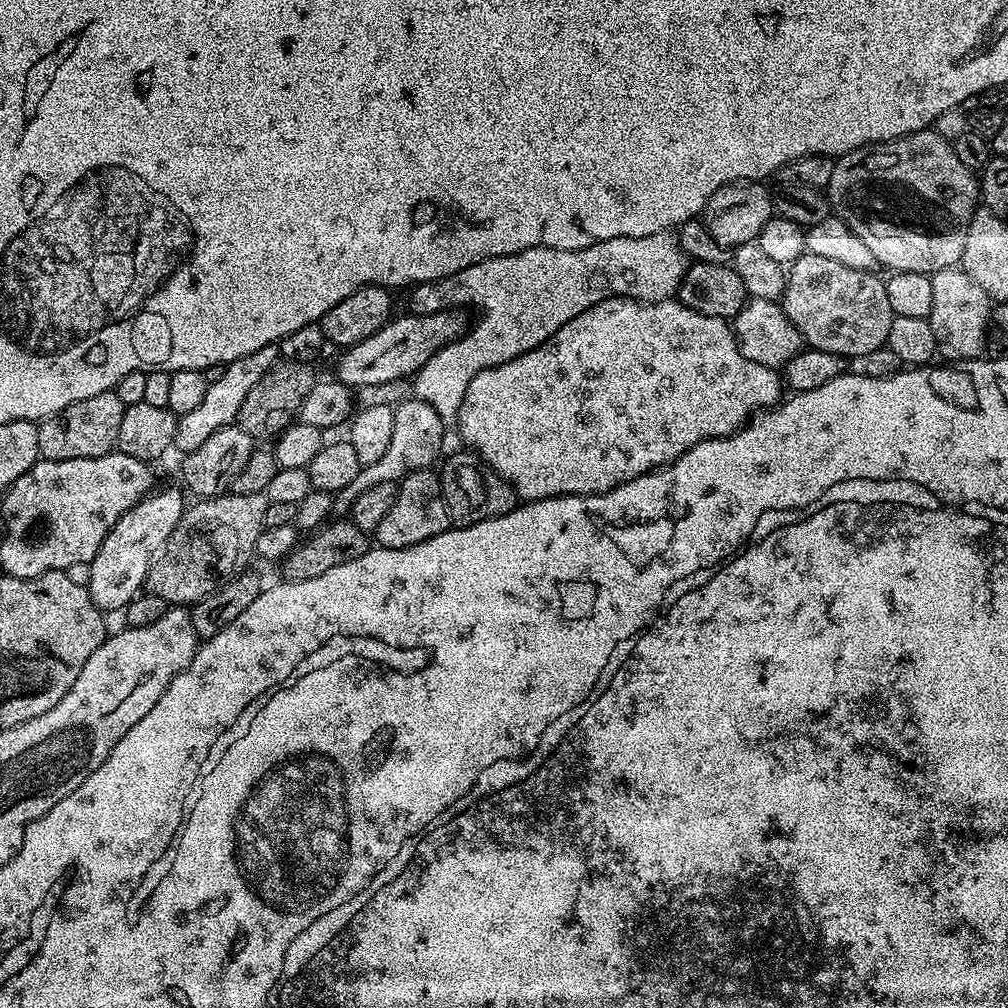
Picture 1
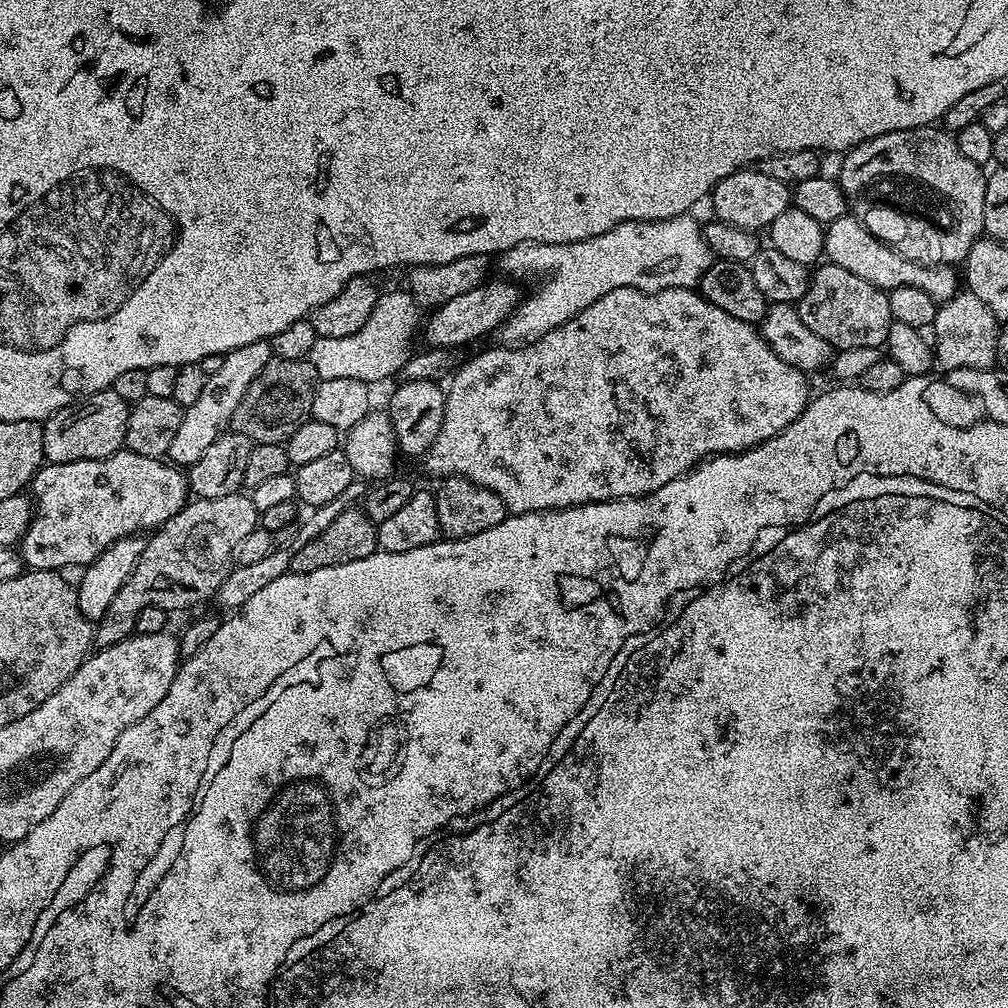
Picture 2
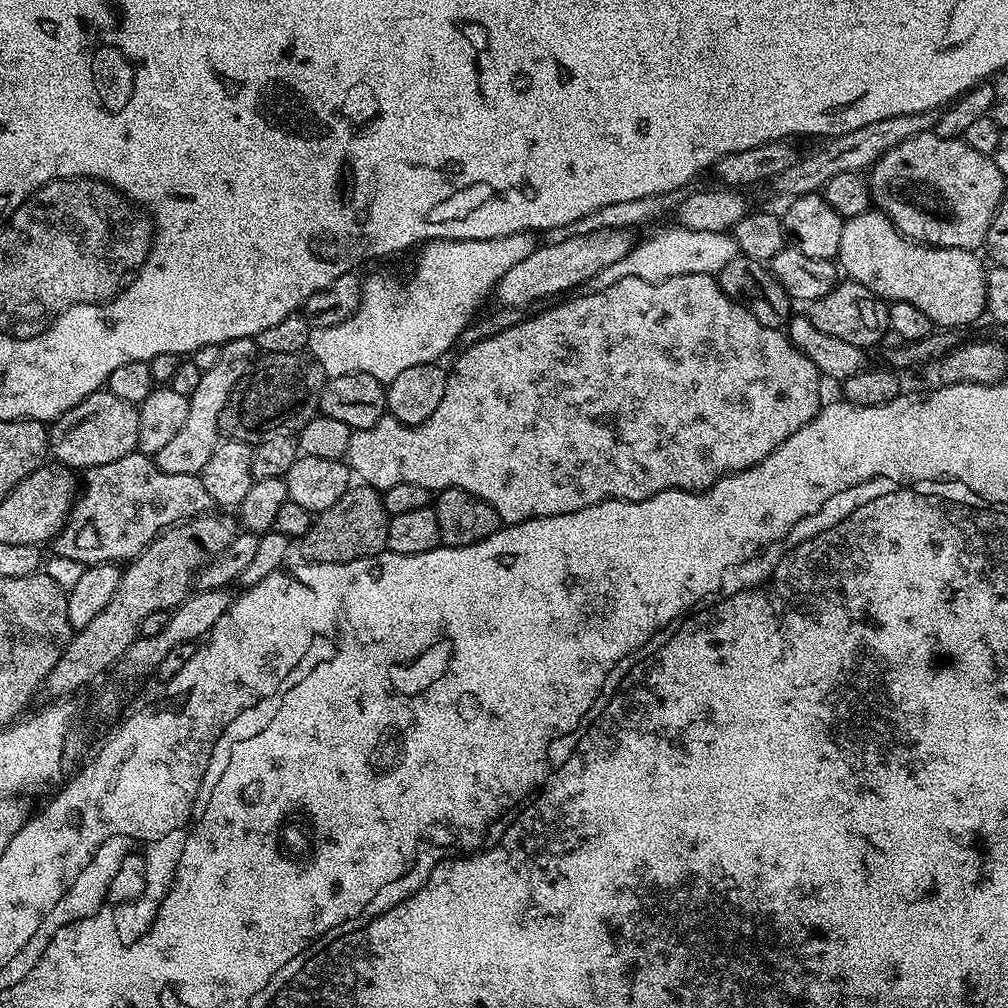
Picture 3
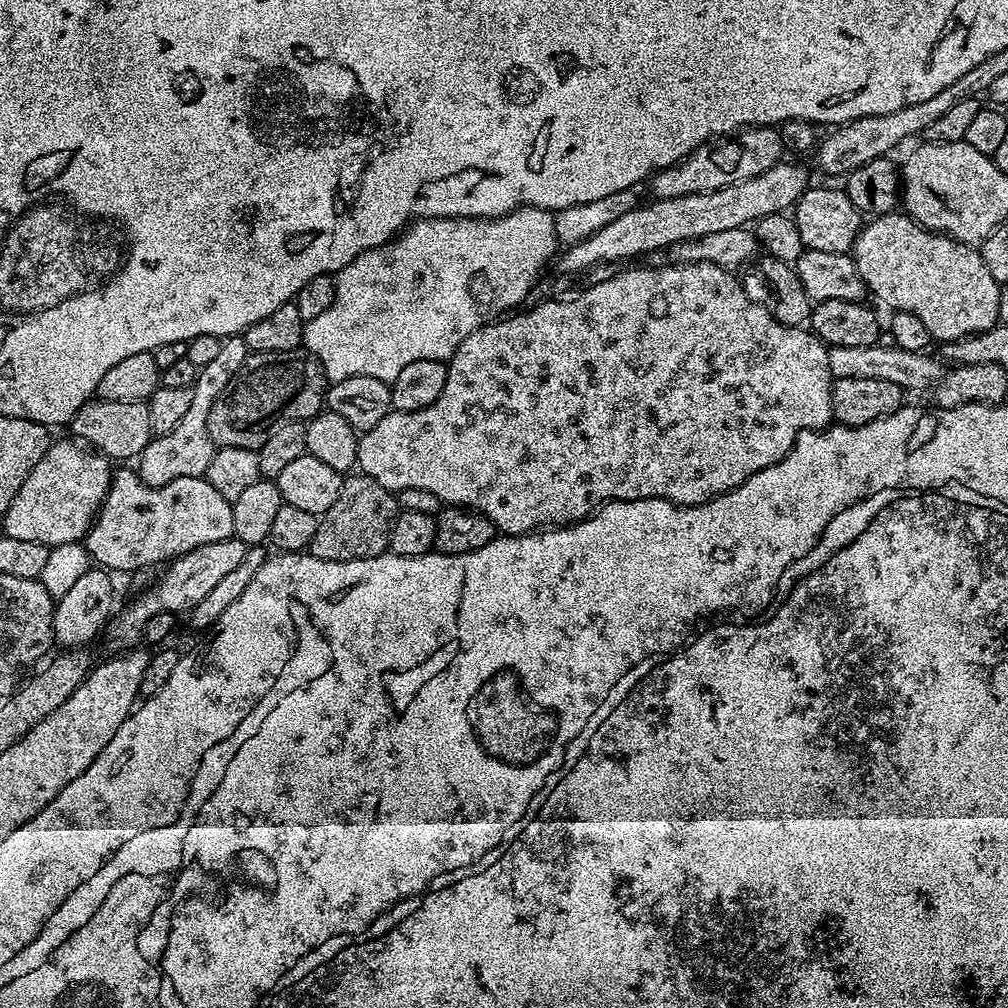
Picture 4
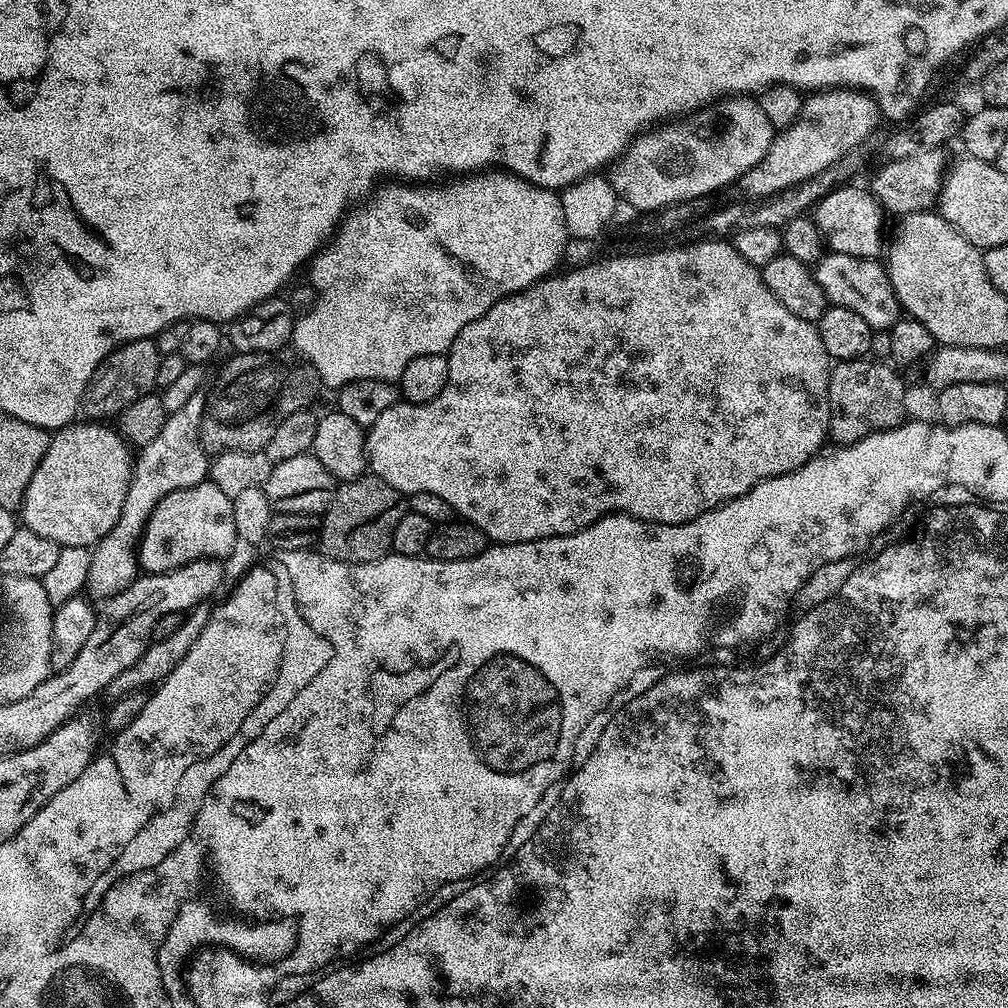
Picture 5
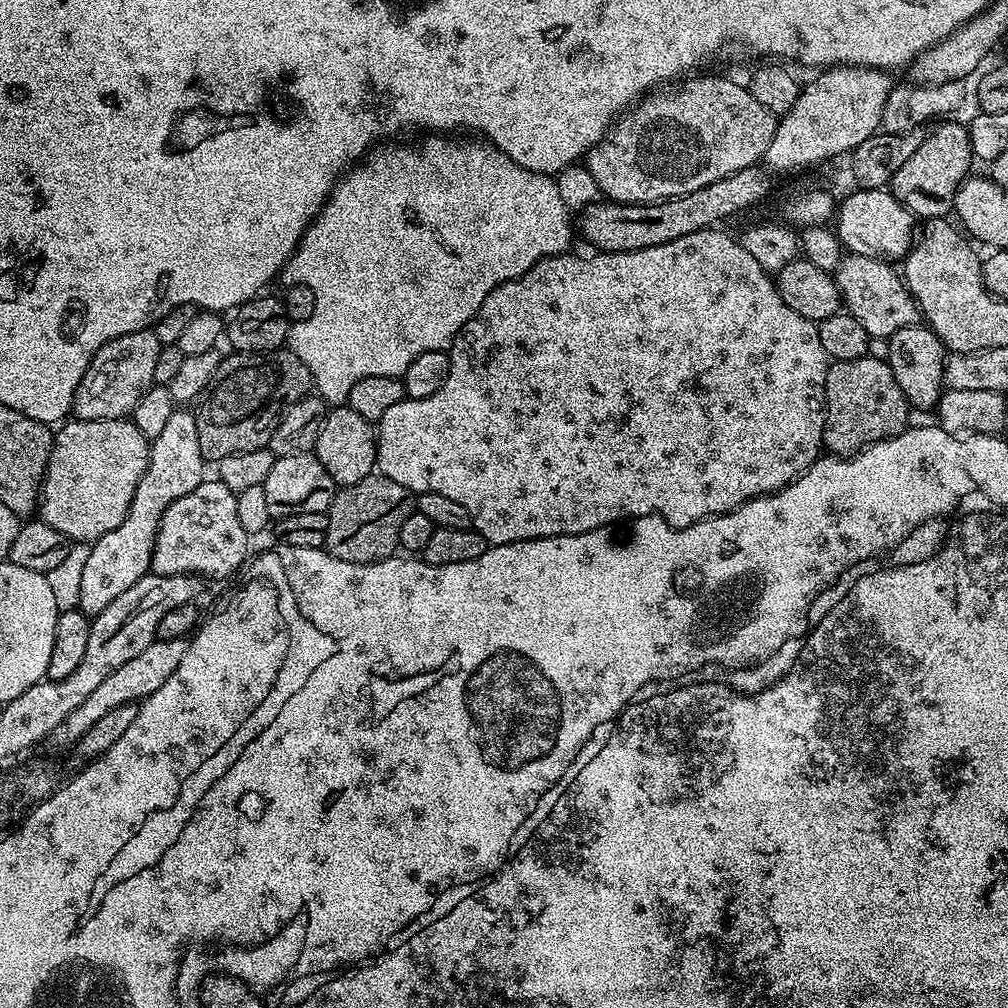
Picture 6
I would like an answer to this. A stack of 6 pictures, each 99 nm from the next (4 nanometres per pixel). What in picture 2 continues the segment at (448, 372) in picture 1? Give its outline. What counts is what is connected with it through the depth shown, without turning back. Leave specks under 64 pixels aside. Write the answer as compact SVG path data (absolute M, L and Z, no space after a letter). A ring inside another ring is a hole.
M685 214L675 216L669 220L631 220L630 222L622 222L618 226L614 226L606 234L598 234L594 238L586 238L582 242L570 242L569 244L551 244L550 242L518 242L518 246L510 246L510 250L499 253L500 268L505 277L511 278L516 282L525 282L531 276L544 276L544 281L533 290L532 293L525 295L521 299L520 305L514 310L514 314L510 314L510 318L500 329L498 336L501 336L503 343L508 346L519 346L527 344L530 340L537 340L545 336L550 330L554 330L558 326L562 326L570 318L574 318L578 314L582 314L582 310L586 310L586 306L594 306L594 302L598 302L598 298L602 298L602 294L610 294L610 290L615 288L637 288L643 292L657 292L658 290L670 290L671 288L696 288L700 283L702 274L706 274L706 270L712 265L714 259L710 246L704 237L704 229L701 221L695 220L695 215Z

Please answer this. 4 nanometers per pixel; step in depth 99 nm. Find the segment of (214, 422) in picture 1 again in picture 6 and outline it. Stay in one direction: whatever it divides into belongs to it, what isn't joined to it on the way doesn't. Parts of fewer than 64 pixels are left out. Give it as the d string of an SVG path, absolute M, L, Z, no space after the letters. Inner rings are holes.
M189 410L173 411L170 422L166 422L162 434L158 434L156 440L151 441L148 450L148 465L146 474L142 474L142 482L138 482L138 490L134 490L134 498L128 507L126 518L122 526L110 530L110 534L102 534L90 547L90 558L86 558L86 567L82 573L82 594L78 594L78 608L85 616L95 618L119 598L123 592L130 590L134 582L138 582L143 576L149 575L152 566L152 555L154 554L154 542L158 534L158 526L162 522L162 514L170 506L170 502L178 502L182 494L190 494L206 478L206 461L202 450L198 446L198 426L196 425L195 411Z

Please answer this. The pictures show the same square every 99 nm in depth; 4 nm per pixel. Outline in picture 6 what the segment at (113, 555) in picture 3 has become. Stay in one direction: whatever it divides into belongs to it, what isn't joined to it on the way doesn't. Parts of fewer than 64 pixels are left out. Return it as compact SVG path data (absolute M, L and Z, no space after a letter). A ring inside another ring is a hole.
M205 478L190 494L182 494L178 502L170 502L166 514L162 514L151 571L158 576L209 576L220 580L231 572L241 571L249 555L248 543L249 534L242 530L242 521L238 518L236 493L218 478Z

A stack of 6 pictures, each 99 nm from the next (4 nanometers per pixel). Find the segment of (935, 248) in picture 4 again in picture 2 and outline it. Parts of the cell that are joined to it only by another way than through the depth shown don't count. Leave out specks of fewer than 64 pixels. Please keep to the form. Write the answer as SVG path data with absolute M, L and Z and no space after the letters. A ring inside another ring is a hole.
M851 214L838 218L826 225L824 229L824 256L827 263L842 266L842 270L850 270L850 274L854 274L857 278L862 278L865 282L870 282L870 286L874 286L875 288L891 290L898 286L918 286L918 290L926 290L926 294L930 294L930 298L934 298L938 302L950 299L958 291L958 285L956 285L958 272L955 267L946 264L935 266L919 264L902 254L898 254L889 244L882 242L874 234L870 234L870 230L866 230L866 226L862 226L859 218Z

